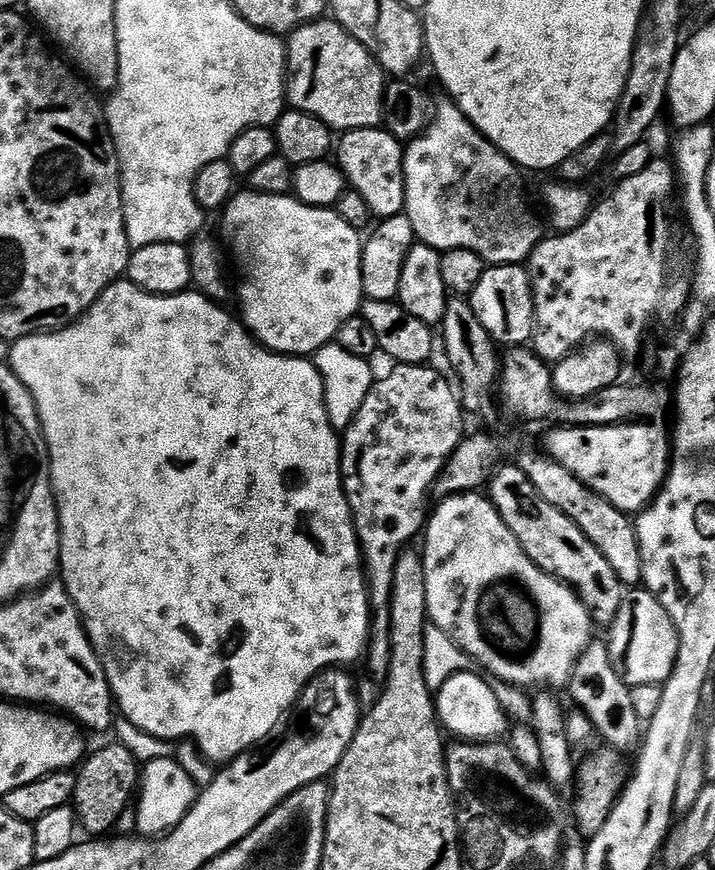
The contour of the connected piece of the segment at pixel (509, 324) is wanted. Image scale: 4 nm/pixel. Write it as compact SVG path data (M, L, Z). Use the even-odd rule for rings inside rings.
M519 264L485 267L470 293L472 312L493 341L503 346L524 346L532 336L532 287L525 269Z

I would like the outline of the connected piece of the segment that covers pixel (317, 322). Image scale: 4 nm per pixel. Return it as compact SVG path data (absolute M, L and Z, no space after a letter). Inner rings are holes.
M251 190L237 191L235 195L224 204L222 214L224 217L220 220L220 236L224 239L226 247L232 251L232 260L236 263L236 272L240 275L240 289L237 290L236 296L240 299L239 319L242 321L245 329L259 343L263 344L270 352L278 352L282 356L303 356L315 354L323 344L329 343L335 337L336 329L346 320L351 320L357 315L358 309L362 303L362 293L360 291L360 249L361 241L356 241L356 232L339 216L338 213L332 212L331 207L312 208L297 200L291 194L283 196L271 196L265 192L254 192Z

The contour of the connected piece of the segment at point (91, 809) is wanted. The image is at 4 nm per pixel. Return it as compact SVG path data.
M111 742L105 748L96 748L87 753L74 772L70 808L75 819L84 828L96 832L107 820L115 818L126 800L128 788L138 784L138 761L123 744Z

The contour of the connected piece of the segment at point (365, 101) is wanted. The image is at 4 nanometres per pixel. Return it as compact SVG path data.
M328 18L302 24L286 40L286 100L295 111L305 112L321 120L329 130L343 134L350 130L379 128L384 111L386 73L364 46Z

